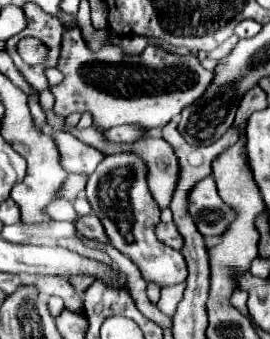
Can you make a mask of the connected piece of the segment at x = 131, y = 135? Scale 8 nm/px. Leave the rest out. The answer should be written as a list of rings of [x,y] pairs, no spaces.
[[[120,125],[120,127],[112,127],[112,129],[104,131],[104,137],[108,141],[116,141],[116,143],[134,143],[144,135],[146,135],[146,131],[142,131],[136,125]]]

